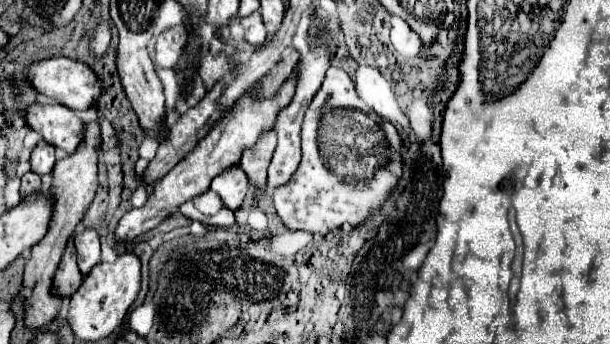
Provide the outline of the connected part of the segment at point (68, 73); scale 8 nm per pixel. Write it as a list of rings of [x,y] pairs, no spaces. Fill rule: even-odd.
[[[47,58],[41,62],[31,62],[25,72],[25,80],[37,94],[59,100],[71,110],[87,110],[101,92],[101,82],[95,72],[89,66],[71,58]]]

